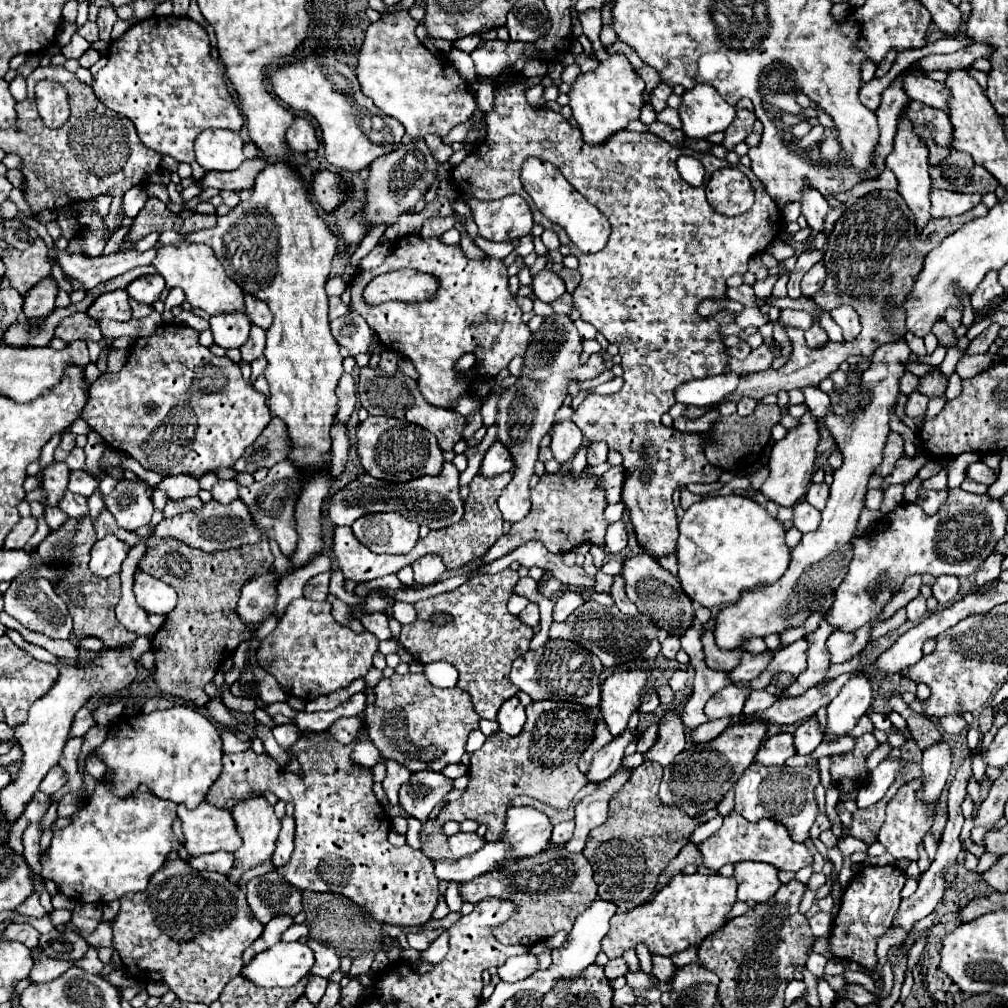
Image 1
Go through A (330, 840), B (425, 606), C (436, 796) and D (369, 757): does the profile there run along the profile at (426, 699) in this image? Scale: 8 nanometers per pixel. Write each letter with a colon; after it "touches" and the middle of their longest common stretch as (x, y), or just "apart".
A: touches (368, 730)
B: touches (470, 700)
C: touches (426, 770)
D: touches (376, 748)

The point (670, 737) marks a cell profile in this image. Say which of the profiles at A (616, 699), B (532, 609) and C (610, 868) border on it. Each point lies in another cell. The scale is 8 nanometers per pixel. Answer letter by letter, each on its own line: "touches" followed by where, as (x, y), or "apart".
A: apart
B: apart
C: touches (655, 761)

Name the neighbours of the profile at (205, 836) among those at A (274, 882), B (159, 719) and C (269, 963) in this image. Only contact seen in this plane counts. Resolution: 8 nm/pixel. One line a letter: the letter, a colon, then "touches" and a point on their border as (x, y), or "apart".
A: apart
B: touches (193, 807)
C: apart

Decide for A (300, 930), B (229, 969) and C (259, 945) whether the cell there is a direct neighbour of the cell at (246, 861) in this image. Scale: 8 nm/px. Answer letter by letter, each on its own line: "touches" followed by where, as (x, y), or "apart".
A: apart
B: touches (231, 881)
C: apart

